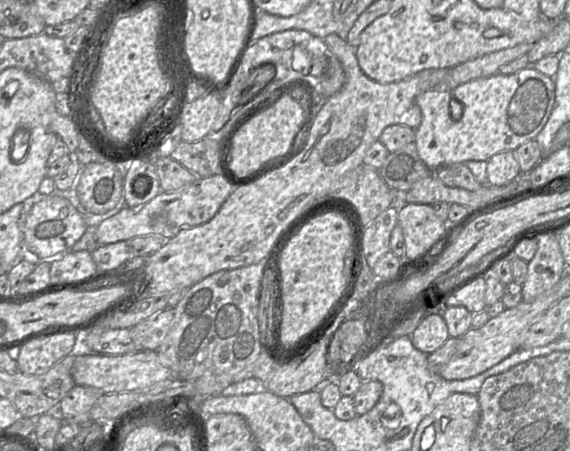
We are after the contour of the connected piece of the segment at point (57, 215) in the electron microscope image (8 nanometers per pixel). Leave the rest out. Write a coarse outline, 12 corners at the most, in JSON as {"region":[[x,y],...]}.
{"region":[[69,200],[32,207],[24,244],[39,258],[70,251],[87,229]]}

